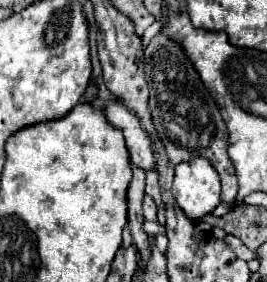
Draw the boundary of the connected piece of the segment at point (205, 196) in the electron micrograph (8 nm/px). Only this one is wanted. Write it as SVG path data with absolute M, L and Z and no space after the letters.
M194 158L176 166L172 194L184 214L200 222L220 204L220 178L206 158Z

